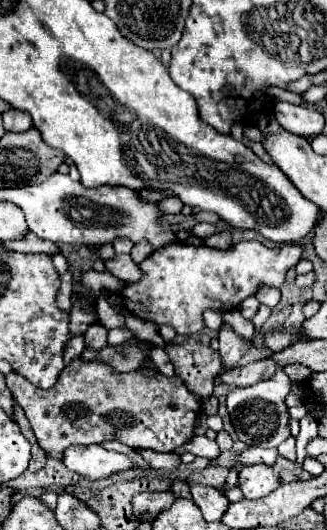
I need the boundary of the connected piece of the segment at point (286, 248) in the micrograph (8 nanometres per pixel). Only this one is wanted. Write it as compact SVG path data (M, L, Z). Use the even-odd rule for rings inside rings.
M241 241L231 245L229 249L213 249L207 245L193 247L187 243L169 243L165 247L155 249L147 259L139 263L141 269L141 279L135 283L123 283L119 289L119 297L123 299L123 307L137 315L143 321L151 321L153 325L169 325L173 327L179 335L195 335L205 329L203 321L203 311L213 309L213 311L231 311L241 305L243 299L253 297L261 287L275 287L281 289L285 283L285 273L297 265L301 257L301 247L299 245L281 245L281 247L265 247L259 241Z

